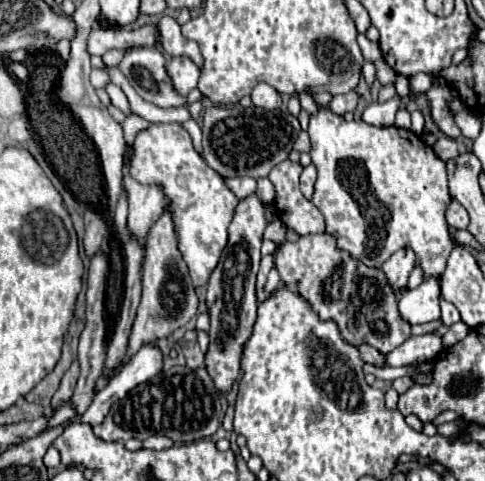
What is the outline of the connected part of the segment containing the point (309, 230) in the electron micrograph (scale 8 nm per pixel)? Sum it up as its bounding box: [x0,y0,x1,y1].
[268,160,324,236]

